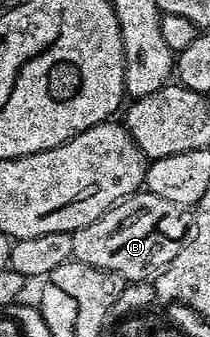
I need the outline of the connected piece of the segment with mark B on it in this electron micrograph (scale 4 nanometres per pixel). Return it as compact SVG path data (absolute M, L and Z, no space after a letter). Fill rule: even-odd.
M142 189L103 213L99 221L91 221L91 225L83 225L83 229L72 232L73 259L120 275L125 281L148 280L165 268L185 246L191 231L190 216L188 219L185 215L188 215L186 208L163 201L163 197L155 197Z

